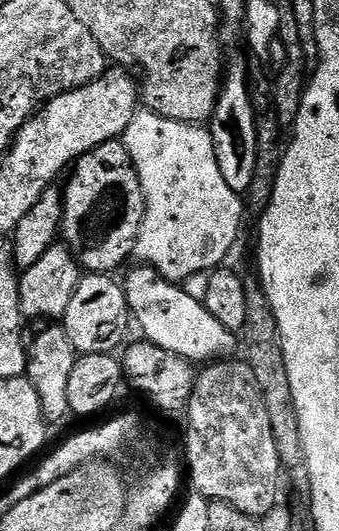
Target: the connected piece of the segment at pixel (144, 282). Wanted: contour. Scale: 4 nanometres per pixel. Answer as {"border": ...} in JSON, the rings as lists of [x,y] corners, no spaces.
{"border":[[[150,266],[136,267],[129,273],[126,281],[124,280],[124,288],[131,316],[137,326],[139,323],[143,331],[141,334],[147,340],[180,355],[191,363],[219,361],[237,354],[235,351],[240,347],[237,334],[224,327],[199,298],[197,300],[192,297],[182,290],[185,288],[168,281]]]}

